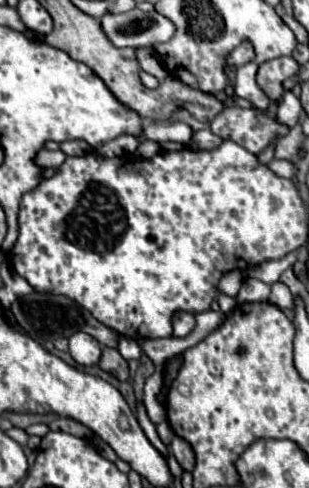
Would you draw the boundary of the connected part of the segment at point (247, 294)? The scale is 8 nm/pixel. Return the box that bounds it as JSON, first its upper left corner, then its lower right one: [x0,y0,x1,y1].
[237,278,271,304]

